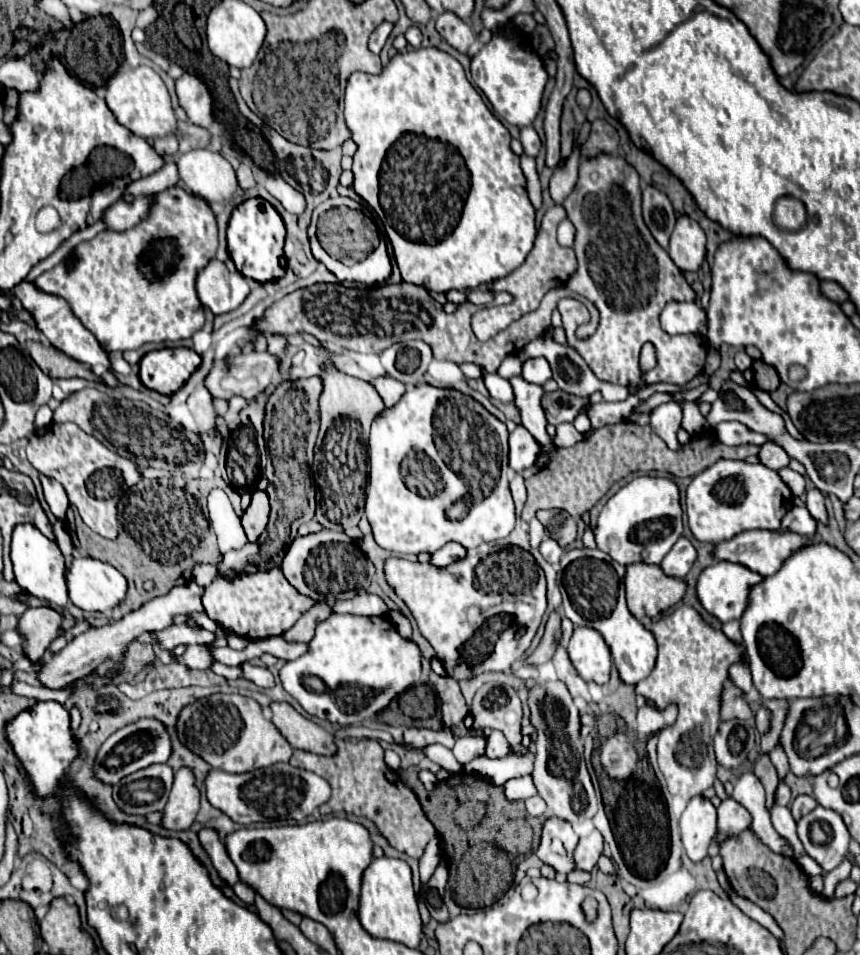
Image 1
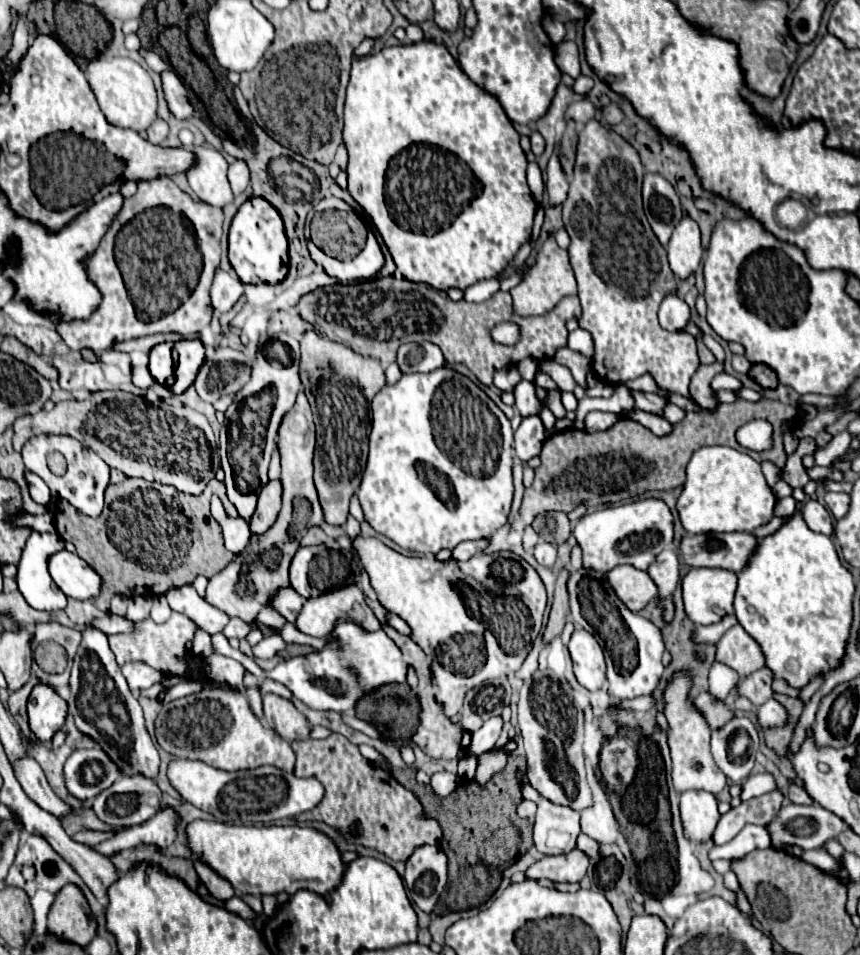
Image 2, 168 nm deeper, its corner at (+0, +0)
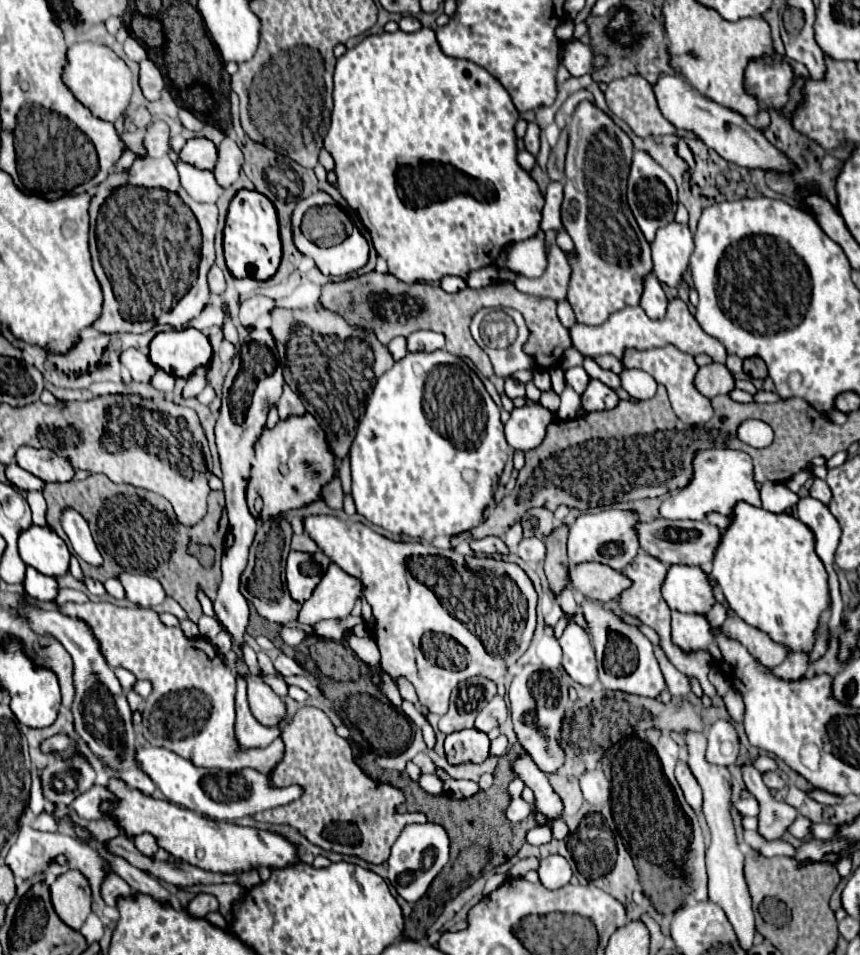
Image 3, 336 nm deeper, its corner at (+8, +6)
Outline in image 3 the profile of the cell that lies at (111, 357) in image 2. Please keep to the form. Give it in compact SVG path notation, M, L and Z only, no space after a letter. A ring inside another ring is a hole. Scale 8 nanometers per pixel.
M126 350L122 356L120 356L120 360L122 360L122 364L130 370L130 374L132 374L132 378L136 380L136 382L150 382L152 380L152 376L156 374L156 370L158 370L158 366L156 364L152 364L150 362L150 358L146 356L146 354L142 354L142 352L138 352L138 350Z

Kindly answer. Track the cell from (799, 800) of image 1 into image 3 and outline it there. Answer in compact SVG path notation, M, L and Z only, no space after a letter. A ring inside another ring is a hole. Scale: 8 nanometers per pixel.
M764 772L764 774L762 774L762 778L764 778L764 784L766 784L768 788L782 790L782 788L786 786L786 782L782 780L782 776L780 776L780 774L776 774L776 772Z

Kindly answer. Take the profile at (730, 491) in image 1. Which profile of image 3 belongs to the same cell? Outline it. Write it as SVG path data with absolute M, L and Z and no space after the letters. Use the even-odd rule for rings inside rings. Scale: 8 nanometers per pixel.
M722 448L698 452L698 456L694 458L692 482L684 490L680 490L676 496L672 496L660 504L660 516L668 518L668 520L682 520L682 518L704 520L704 516L708 512L720 512L720 514L728 516L730 508L734 508L734 504L738 500L744 500L752 506L762 506L760 492L758 492L752 476L754 474L752 474L750 456L746 456L744 452L722 450Z

